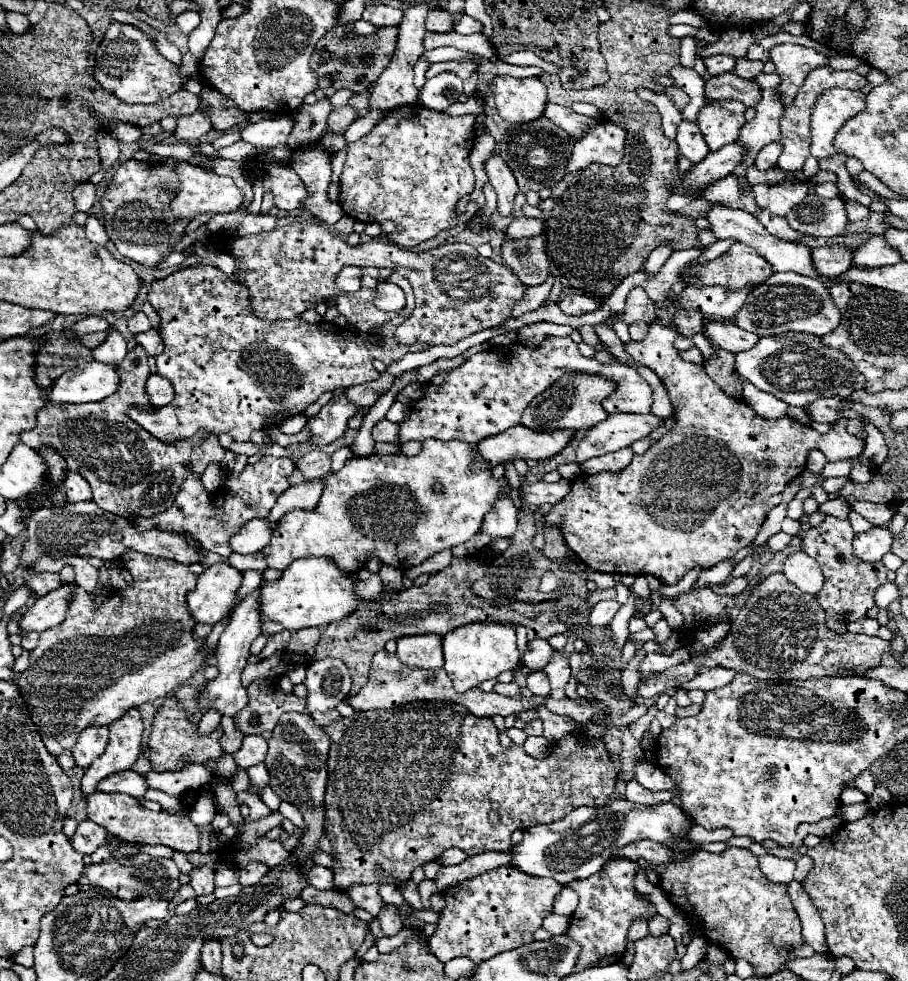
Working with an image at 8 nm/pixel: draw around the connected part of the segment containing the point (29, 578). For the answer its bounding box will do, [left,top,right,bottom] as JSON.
[23,568,61,596]

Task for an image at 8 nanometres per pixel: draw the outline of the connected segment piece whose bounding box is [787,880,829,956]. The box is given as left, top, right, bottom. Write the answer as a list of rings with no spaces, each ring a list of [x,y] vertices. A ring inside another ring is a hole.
[[[791,882],[789,884],[789,896],[791,902],[795,906],[795,912],[801,920],[801,928],[803,928],[803,940],[819,954],[827,954],[827,942],[825,942],[825,930],[823,930],[823,922],[819,918],[817,908],[811,904],[807,892],[803,890],[803,886],[799,882]]]

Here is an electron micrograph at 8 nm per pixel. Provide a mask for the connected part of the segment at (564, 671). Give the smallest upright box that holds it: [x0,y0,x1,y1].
[543,652,571,700]

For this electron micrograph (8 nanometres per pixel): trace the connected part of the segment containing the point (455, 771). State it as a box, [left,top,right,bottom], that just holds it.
[325,702,617,890]

